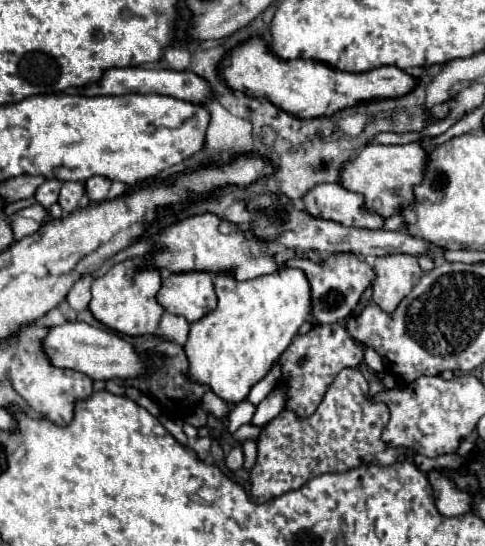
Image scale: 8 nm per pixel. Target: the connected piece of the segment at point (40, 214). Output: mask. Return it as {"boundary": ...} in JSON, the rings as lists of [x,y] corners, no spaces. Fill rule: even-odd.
{"boundary":[[[35,202],[33,206],[29,206],[29,208],[23,208],[23,210],[19,210],[17,212],[19,216],[25,216],[25,218],[33,218],[33,220],[37,220],[37,222],[43,222],[43,220],[47,220],[47,208],[43,208],[39,202]]]}

